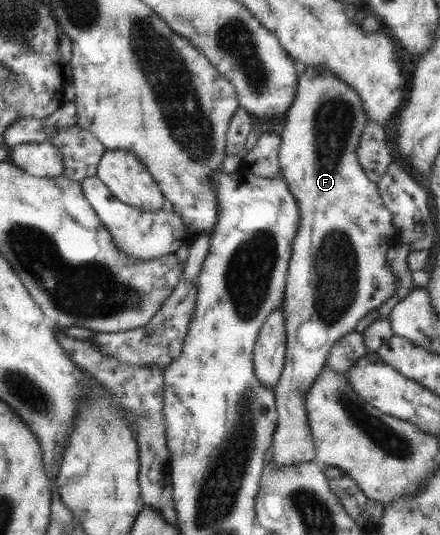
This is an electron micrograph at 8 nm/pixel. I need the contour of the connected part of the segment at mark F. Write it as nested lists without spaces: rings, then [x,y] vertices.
[[[308,65],[301,67],[299,80],[297,83],[297,92],[294,96],[292,105],[286,113],[286,126],[283,126],[283,131],[280,137],[279,146],[279,167],[281,173],[286,180],[286,184],[290,186],[290,193],[294,194],[294,198],[299,203],[299,226],[296,232],[295,240],[292,246],[292,257],[287,269],[285,292],[283,295],[283,316],[285,317],[286,328],[286,349],[284,367],[279,379],[279,382],[273,387],[274,396],[276,396],[276,411],[278,412],[278,425],[273,435],[273,442],[270,449],[270,457],[277,468],[297,463],[312,462],[315,459],[315,445],[313,442],[312,432],[309,426],[309,418],[305,410],[306,392],[318,377],[318,374],[326,365],[326,360],[330,349],[336,341],[344,337],[347,333],[353,331],[358,325],[358,321],[373,309],[381,306],[388,298],[391,298],[397,290],[397,275],[391,271],[388,266],[388,248],[398,242],[399,232],[393,226],[391,211],[383,205],[382,195],[378,192],[376,182],[370,181],[364,170],[359,165],[356,151],[360,142],[360,136],[368,121],[367,113],[364,111],[360,96],[346,82],[338,79],[334,73],[326,69],[323,65]]]

